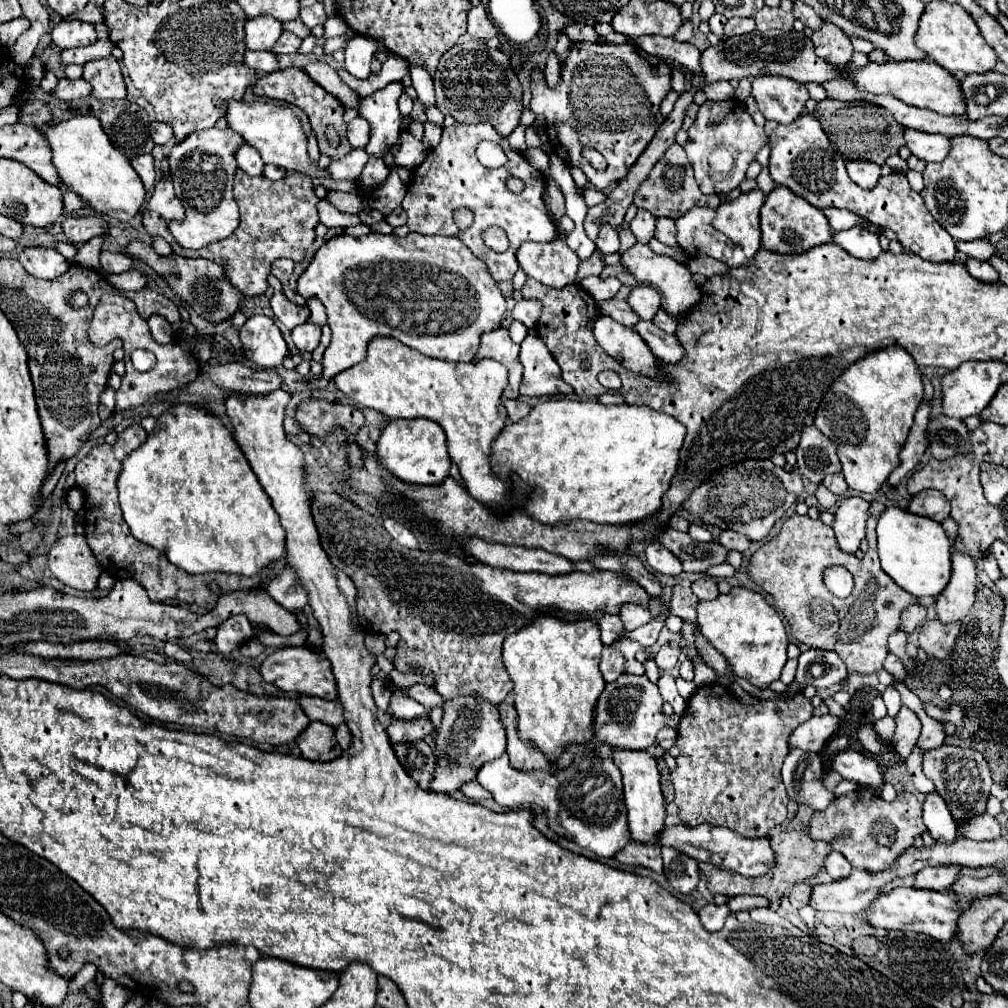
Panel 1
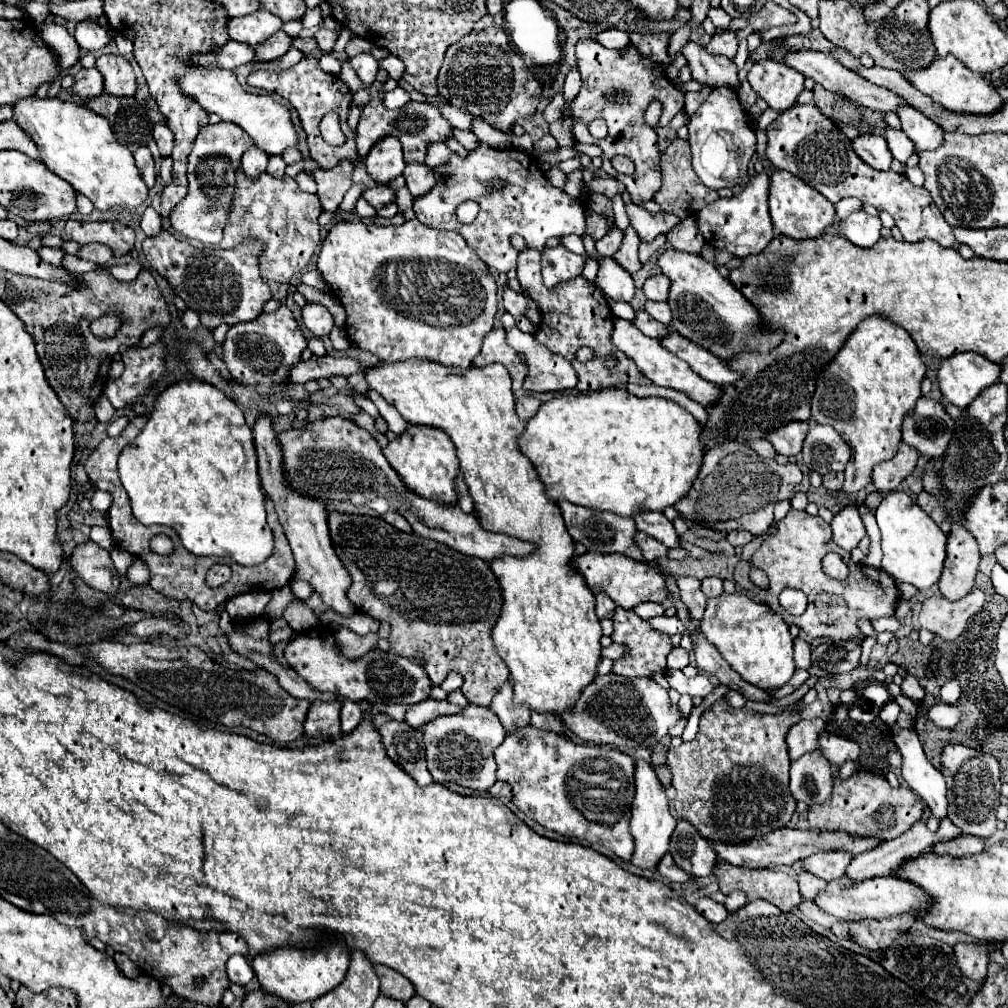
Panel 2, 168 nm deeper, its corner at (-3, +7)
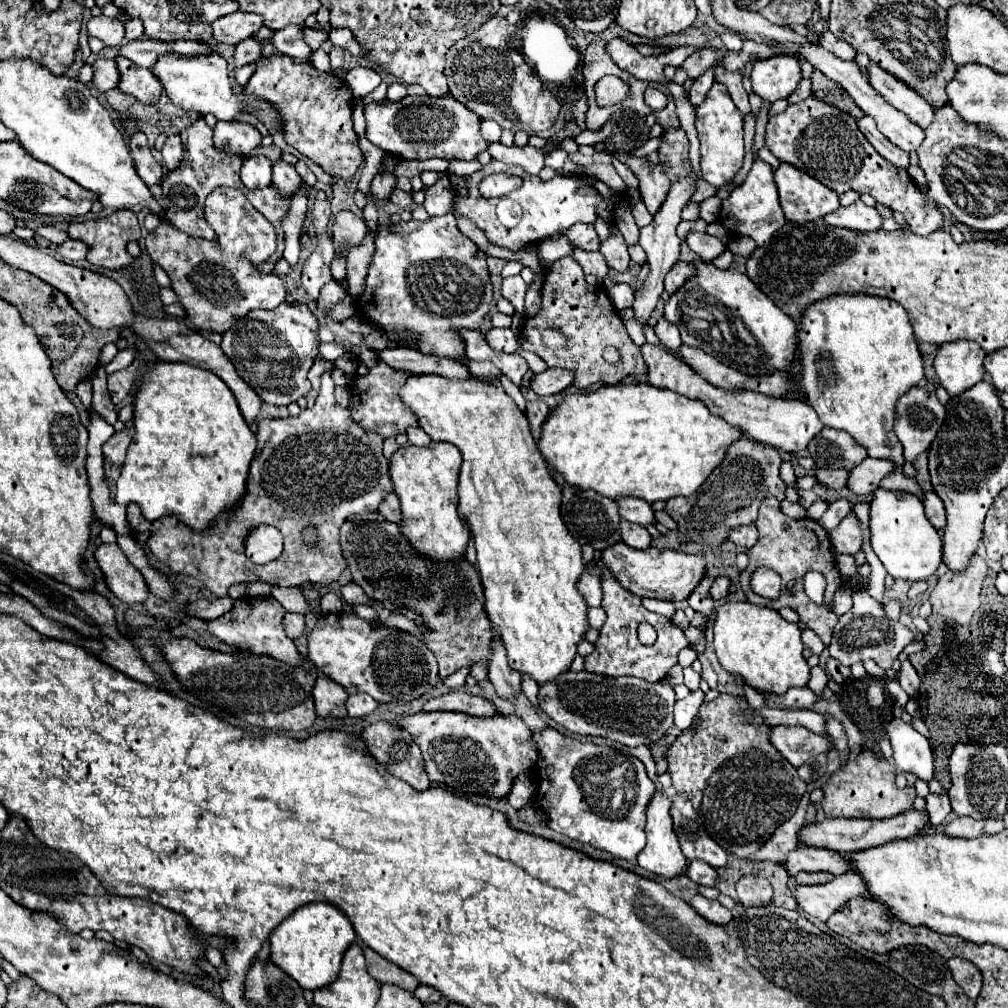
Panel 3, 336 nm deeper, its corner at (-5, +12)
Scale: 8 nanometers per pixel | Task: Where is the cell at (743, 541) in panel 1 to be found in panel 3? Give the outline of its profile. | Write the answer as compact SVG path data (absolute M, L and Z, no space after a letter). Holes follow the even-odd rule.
M744 525L744 527L736 527L732 529L730 533L730 541L734 545L740 545L740 547L752 547L756 541L758 541L758 531L754 525Z

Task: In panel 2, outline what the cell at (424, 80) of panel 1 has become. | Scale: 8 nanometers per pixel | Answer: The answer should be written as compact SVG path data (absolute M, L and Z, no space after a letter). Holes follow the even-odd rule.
M446 104L444 108L440 108L442 116L454 126L454 128L460 128L460 130L472 130L472 114L464 112L464 110L458 110L450 104Z

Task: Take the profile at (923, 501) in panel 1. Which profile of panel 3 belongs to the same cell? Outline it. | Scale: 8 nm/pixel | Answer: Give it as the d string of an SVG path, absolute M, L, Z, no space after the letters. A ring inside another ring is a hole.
M926 491L924 493L924 507L926 507L926 517L930 519L930 523L940 531L946 525L946 511L944 511L944 503L942 499L934 493L934 491Z

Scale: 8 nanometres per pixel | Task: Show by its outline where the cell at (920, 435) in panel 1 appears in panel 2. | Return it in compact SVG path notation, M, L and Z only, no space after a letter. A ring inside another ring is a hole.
M902 442L894 460L886 460L886 462L880 462L874 466L874 470L872 470L874 488L882 494L896 490L900 486L900 482L914 470L918 458L920 458L920 454L916 450L910 450L910 446L906 446Z

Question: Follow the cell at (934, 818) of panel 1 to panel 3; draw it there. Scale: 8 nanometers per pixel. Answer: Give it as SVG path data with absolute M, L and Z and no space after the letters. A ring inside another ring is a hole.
M892 719L888 725L888 737L894 749L894 763L904 773L914 773L926 783L934 777L934 755L930 743L910 723Z

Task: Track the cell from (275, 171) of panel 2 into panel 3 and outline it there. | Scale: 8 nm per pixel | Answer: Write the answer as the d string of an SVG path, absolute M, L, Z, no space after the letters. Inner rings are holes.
M276 161L272 167L272 185L276 185L276 189L280 189L280 193L292 193L300 187L300 175L296 173L296 169L292 165L288 165L286 161Z

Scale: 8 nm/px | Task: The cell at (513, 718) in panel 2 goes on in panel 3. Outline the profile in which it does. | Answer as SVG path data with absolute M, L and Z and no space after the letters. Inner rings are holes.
M494 637L492 649L494 649L494 653L492 653L492 661L488 665L490 667L488 677L500 699L504 699L508 703L516 703L518 695L522 693L522 685L520 685L522 677L518 673L512 673L512 669L508 665L508 657L506 657L504 647L498 637Z

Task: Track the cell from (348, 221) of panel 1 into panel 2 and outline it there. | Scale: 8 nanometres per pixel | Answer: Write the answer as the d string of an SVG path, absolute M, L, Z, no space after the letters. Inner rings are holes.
M358 158L356 162L344 160L332 170L316 170L316 172L304 170L306 174L314 176L316 184L318 184L318 198L320 198L320 204L326 212L336 212L338 210L344 194L352 186L352 180L348 176L352 176L352 170L360 164L362 164L362 160Z

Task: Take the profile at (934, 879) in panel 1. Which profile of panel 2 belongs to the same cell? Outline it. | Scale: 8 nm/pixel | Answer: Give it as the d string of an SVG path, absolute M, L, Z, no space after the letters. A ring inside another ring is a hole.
M962 834L962 838L954 838L950 842L938 842L934 846L936 854L952 854L952 856L968 856L982 852L986 846L984 838L974 838L972 834Z

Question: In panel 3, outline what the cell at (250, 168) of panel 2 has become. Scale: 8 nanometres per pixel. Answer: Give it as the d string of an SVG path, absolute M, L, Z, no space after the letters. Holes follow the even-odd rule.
M250 155L244 159L240 175L248 189L266 187L272 183L272 161L264 155Z

